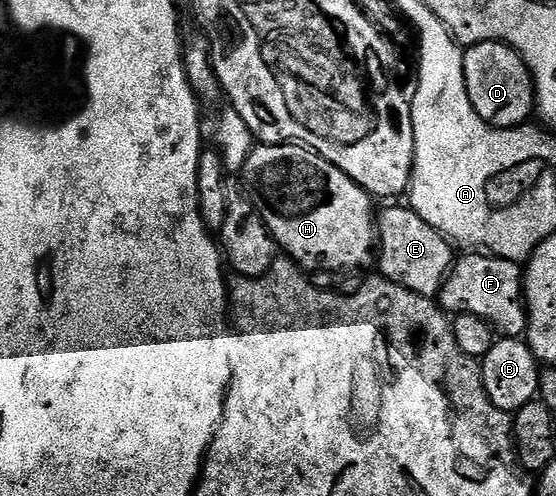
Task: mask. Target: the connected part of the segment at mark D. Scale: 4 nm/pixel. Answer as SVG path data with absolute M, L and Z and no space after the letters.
M483 41L480 45L472 45L463 54L463 70L465 87L469 91L469 103L473 103L473 111L477 111L477 115L481 115L485 123L495 129L514 129L515 126L528 124L532 120L537 109L535 83L531 80L527 64L513 47L504 45L502 41Z

